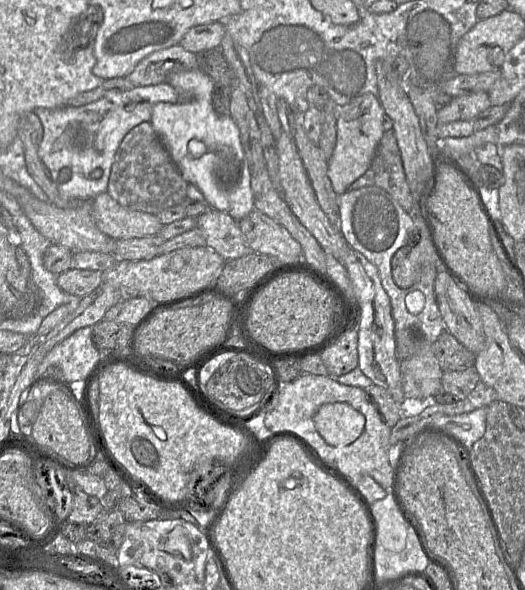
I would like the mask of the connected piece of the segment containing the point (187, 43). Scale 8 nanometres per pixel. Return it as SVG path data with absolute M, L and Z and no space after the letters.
M223 22L197 25L188 30L179 46L195 54L203 53L219 48L225 33Z

